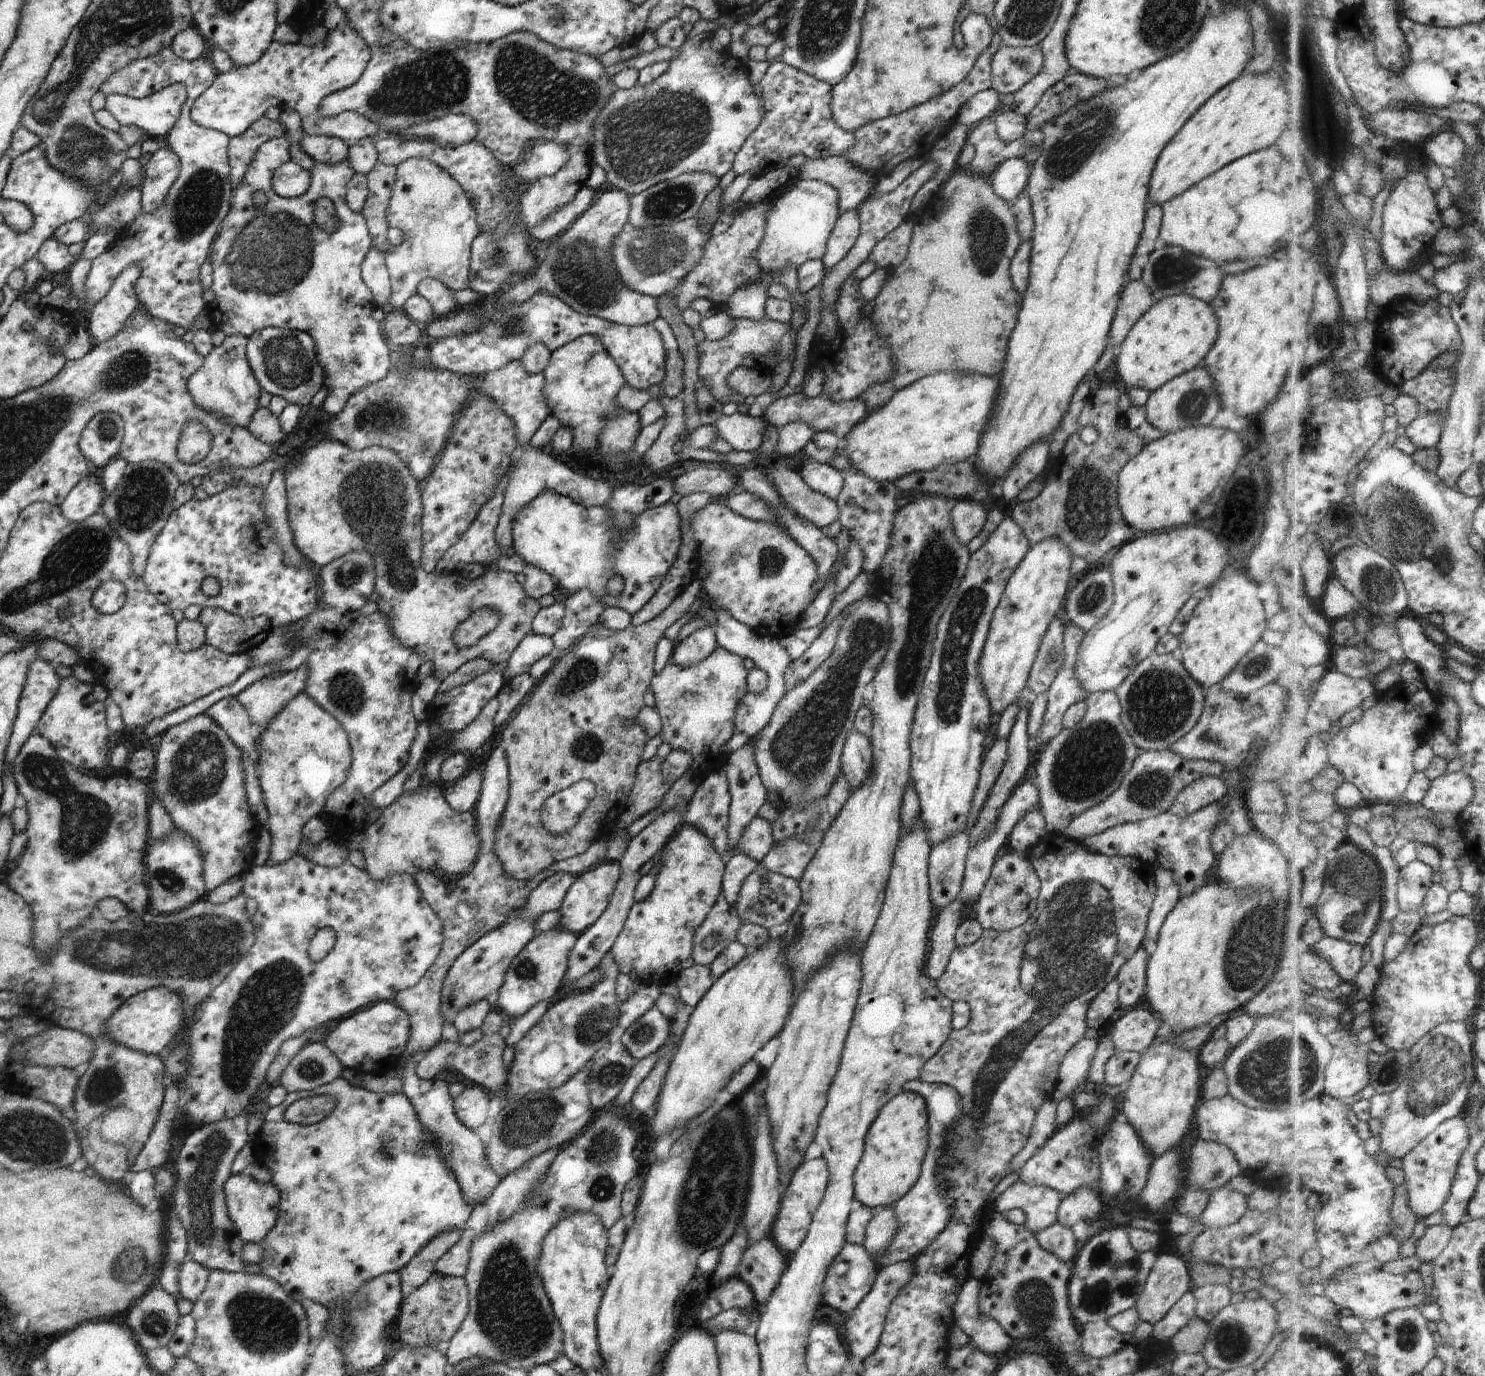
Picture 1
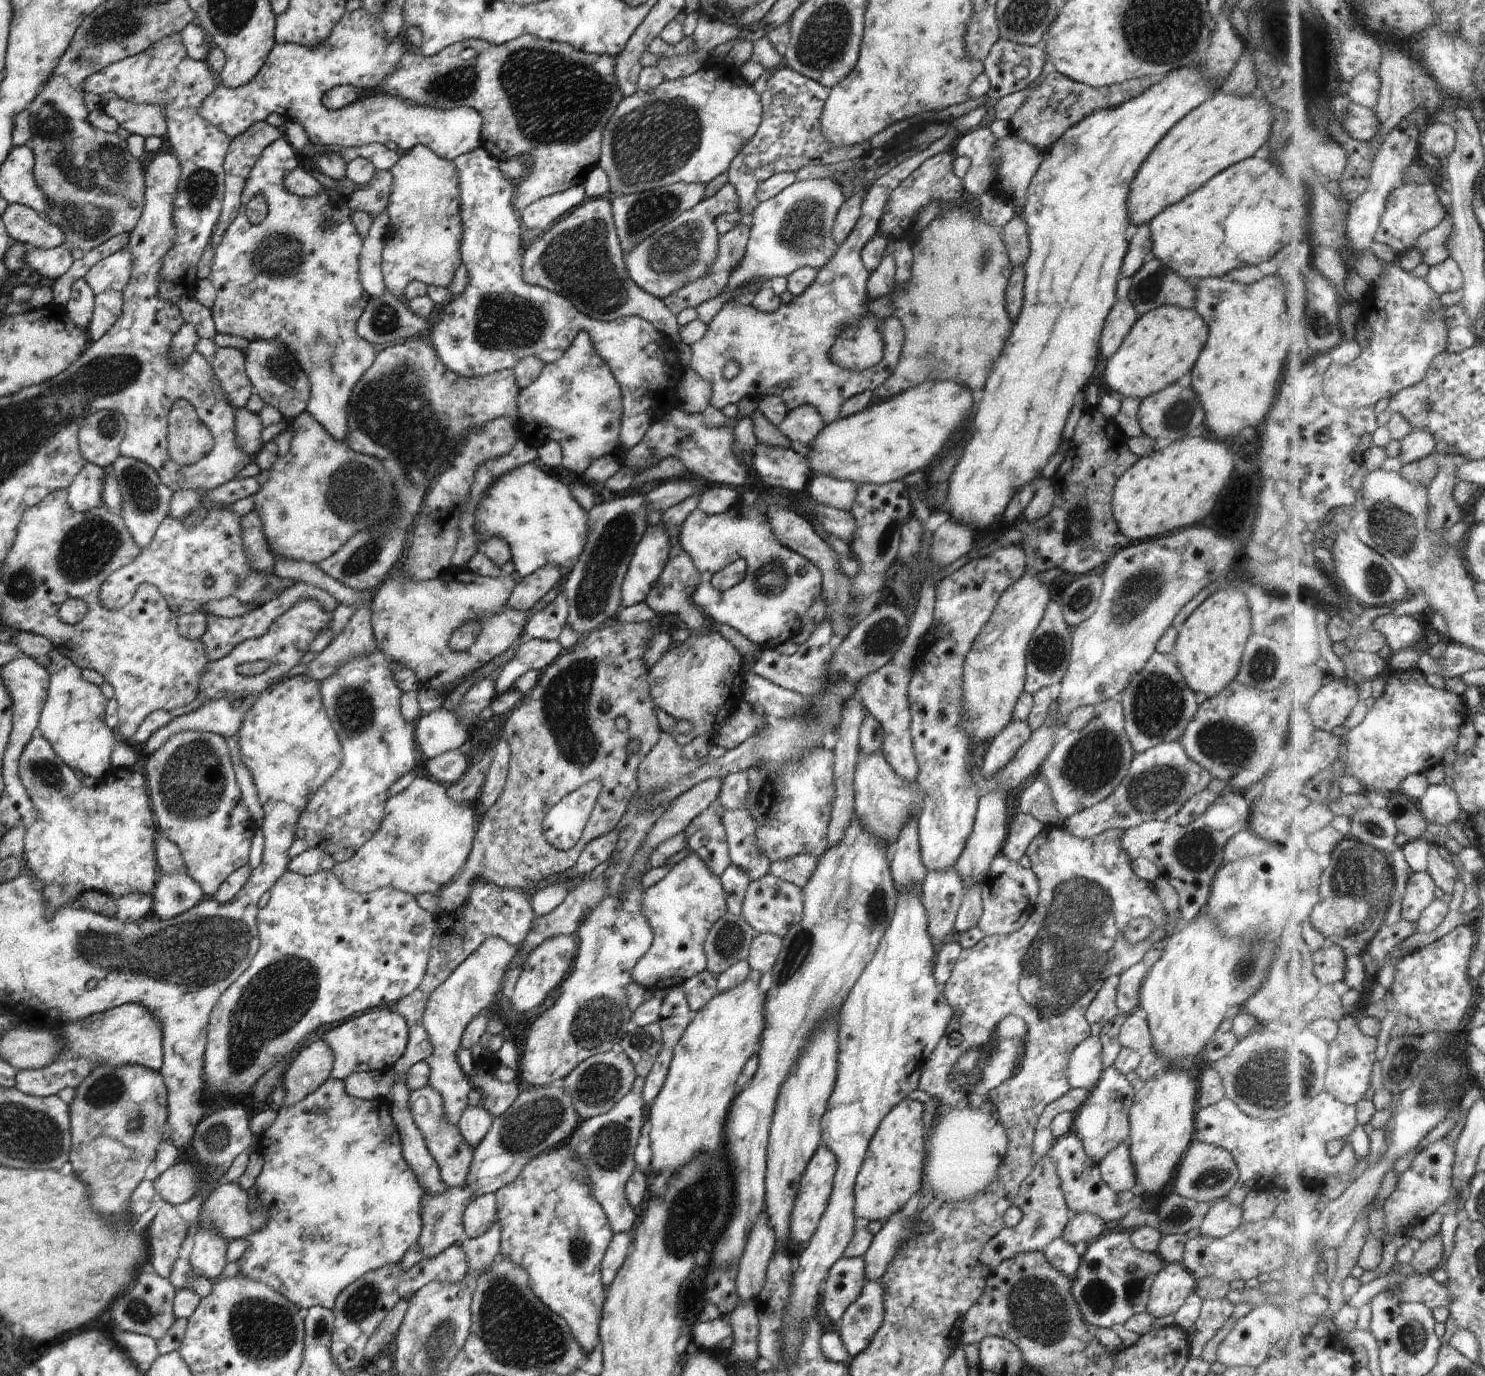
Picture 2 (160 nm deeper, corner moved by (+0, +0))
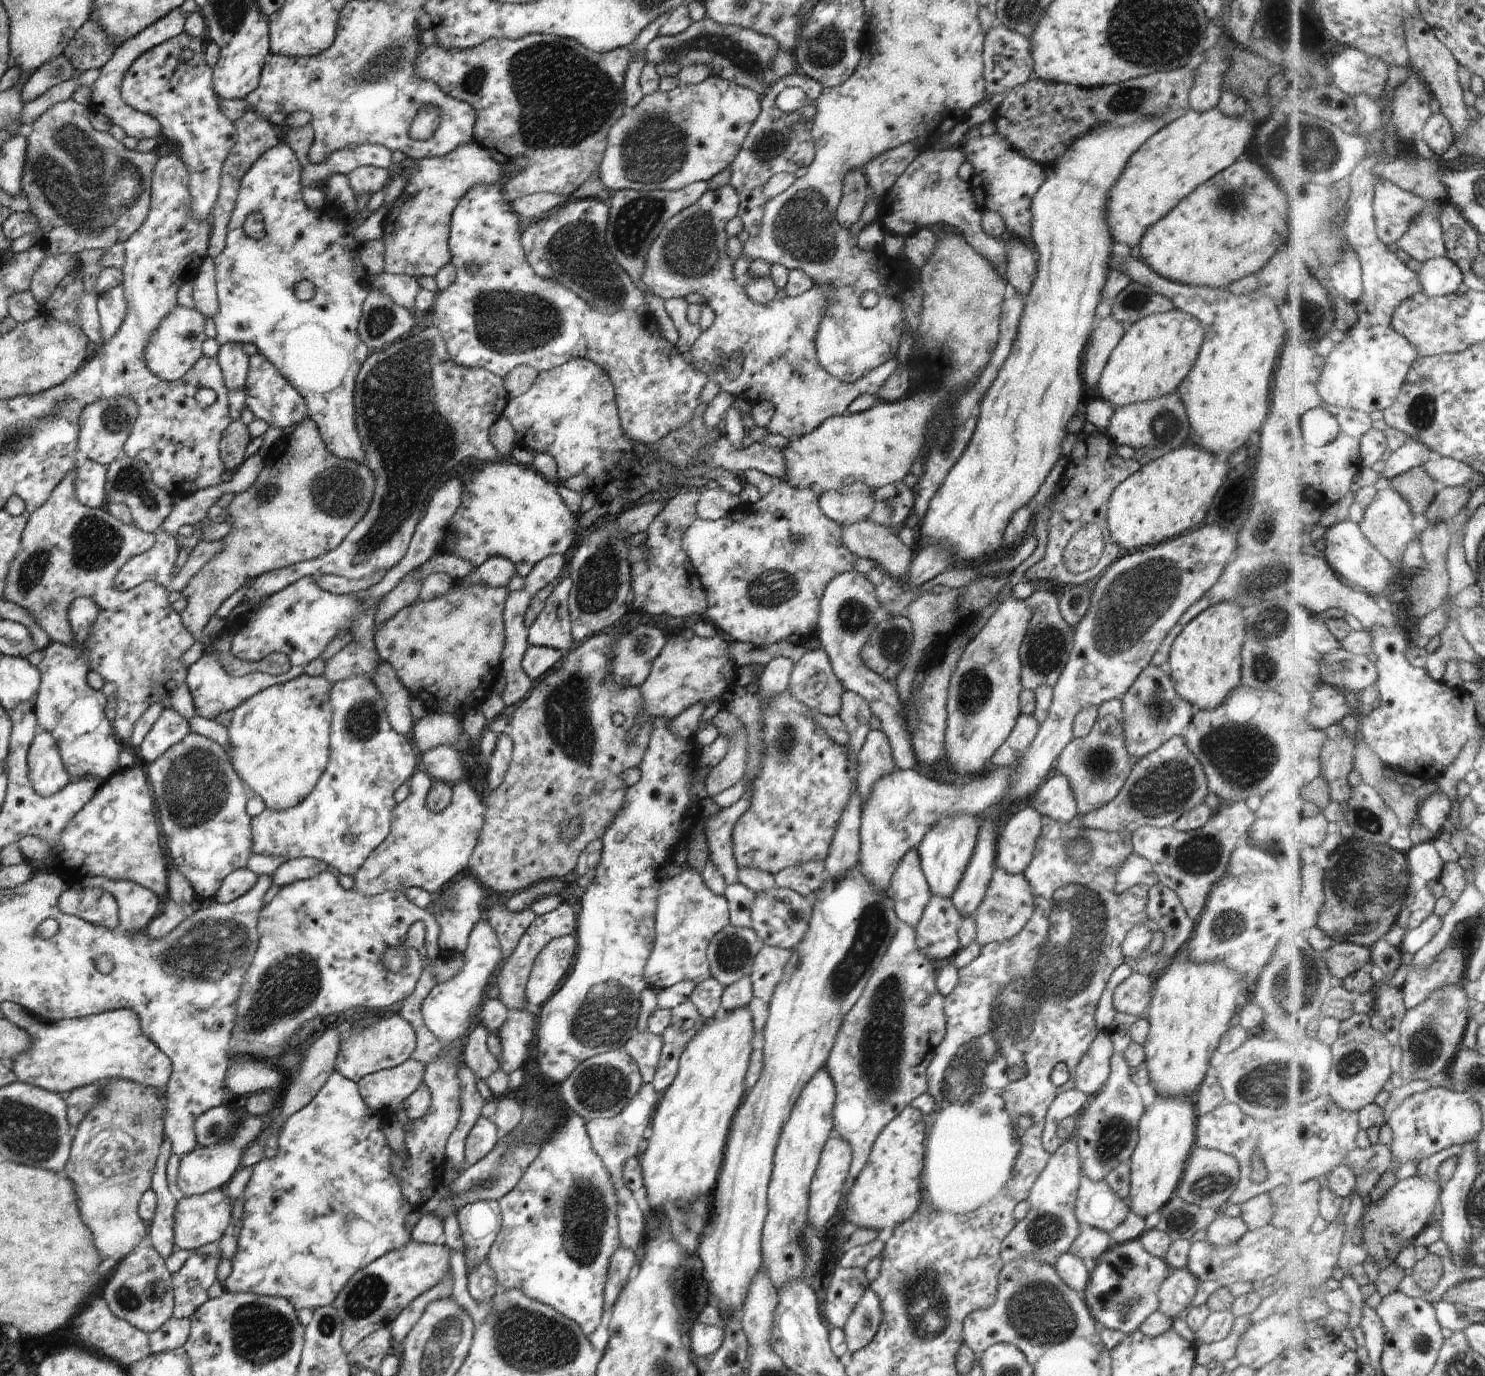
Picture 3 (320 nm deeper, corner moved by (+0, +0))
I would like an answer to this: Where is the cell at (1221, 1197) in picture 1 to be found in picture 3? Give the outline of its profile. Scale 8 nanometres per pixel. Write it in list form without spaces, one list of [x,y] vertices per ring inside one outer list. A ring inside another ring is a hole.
[[[1222,1211],[1208,1226],[1206,1240],[1217,1247],[1227,1247],[1238,1242],[1249,1229],[1240,1216],[1229,1217]]]

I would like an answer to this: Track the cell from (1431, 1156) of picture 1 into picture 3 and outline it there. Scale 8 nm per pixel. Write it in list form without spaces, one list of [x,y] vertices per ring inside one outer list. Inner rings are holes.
[[[1418,1176],[1402,1179],[1384,1199],[1373,1201],[1365,1207],[1361,1220],[1365,1228],[1363,1244],[1369,1256],[1379,1262],[1381,1270],[1386,1270],[1389,1264],[1396,1262],[1398,1253],[1434,1221],[1432,1214],[1441,1200],[1442,1186],[1443,1181],[1432,1181]]]

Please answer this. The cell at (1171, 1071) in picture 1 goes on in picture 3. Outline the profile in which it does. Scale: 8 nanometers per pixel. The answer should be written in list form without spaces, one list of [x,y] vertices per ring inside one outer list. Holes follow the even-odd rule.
[[[1156,1095],[1152,1105],[1145,1109],[1139,1118],[1139,1139],[1136,1148],[1131,1156],[1130,1188],[1129,1195],[1124,1202],[1129,1206],[1129,1212],[1146,1218],[1152,1212],[1158,1212],[1175,1194],[1176,1187],[1179,1185],[1182,1173],[1195,1142],[1195,1127],[1198,1118],[1195,1116],[1194,1104],[1190,1098],[1170,1098]]]

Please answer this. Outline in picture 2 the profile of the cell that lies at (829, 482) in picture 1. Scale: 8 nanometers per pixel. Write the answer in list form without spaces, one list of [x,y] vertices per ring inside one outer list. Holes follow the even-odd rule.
[[[814,475],[805,486],[805,492],[812,499],[839,511],[851,510],[857,490],[852,481],[841,481],[828,475]]]

